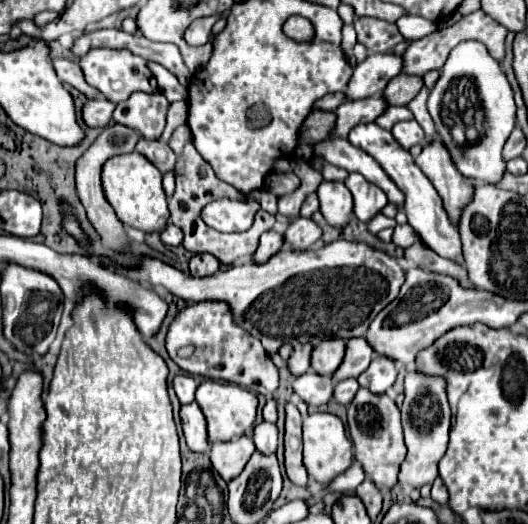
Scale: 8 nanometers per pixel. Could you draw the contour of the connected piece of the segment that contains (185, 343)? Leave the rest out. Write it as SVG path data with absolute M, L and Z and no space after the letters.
M207 300L181 308L169 324L165 346L171 360L185 372L239 384L263 396L273 394L279 386L279 368L269 358L259 338L247 334L241 326L235 326L235 320L231 320L231 308L225 306L225 302Z

